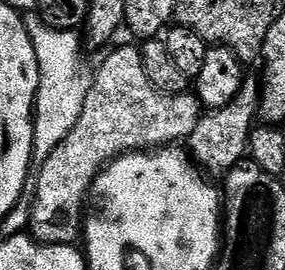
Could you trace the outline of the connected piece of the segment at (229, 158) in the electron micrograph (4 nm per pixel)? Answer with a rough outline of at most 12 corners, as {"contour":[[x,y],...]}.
{"contour":[[243,77],[237,98],[206,110],[188,153],[207,175],[247,157],[260,82]]}

